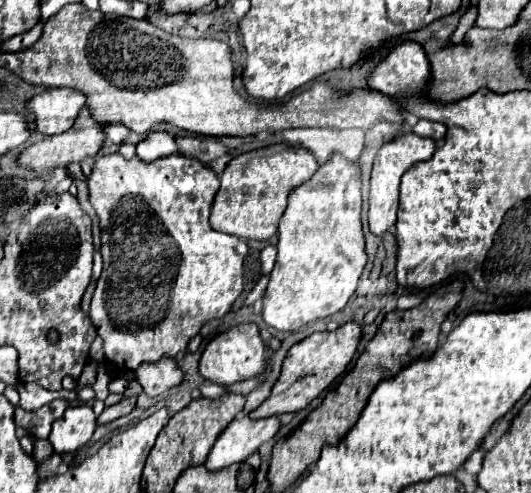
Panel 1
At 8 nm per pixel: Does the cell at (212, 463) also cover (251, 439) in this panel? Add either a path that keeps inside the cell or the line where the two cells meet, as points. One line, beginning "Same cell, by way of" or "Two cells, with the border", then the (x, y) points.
Same cell, by way of (235, 452)

